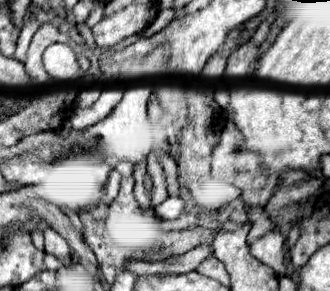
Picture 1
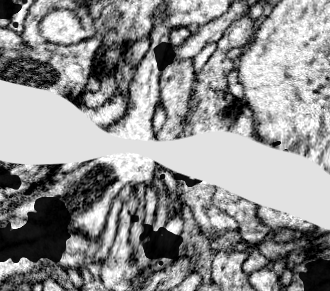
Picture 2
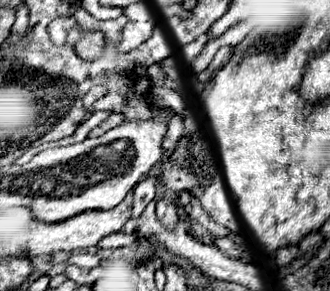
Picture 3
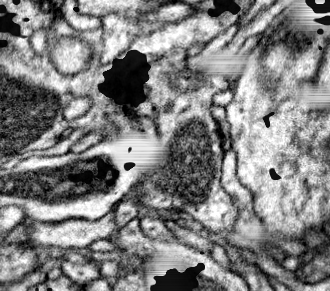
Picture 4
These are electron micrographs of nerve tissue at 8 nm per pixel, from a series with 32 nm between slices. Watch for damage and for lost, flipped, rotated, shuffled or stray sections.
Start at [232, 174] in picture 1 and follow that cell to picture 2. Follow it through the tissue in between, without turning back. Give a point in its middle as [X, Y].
[229, 200]

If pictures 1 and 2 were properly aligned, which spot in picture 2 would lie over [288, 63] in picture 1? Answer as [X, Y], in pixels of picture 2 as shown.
[285, 34]

